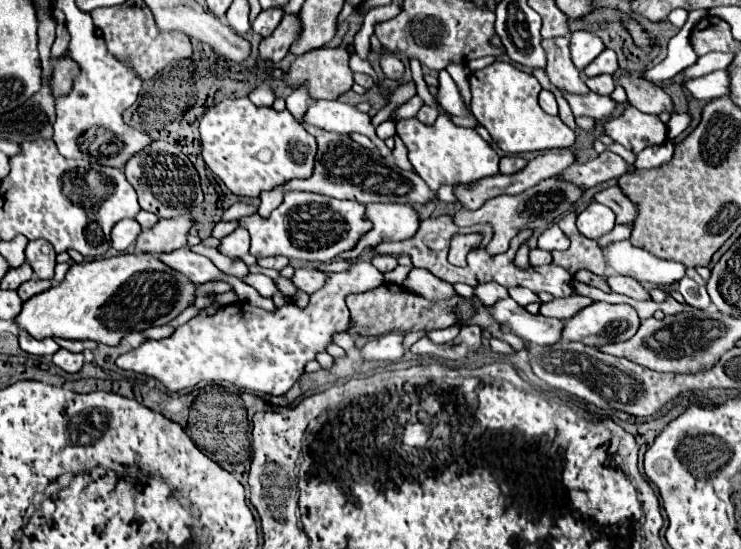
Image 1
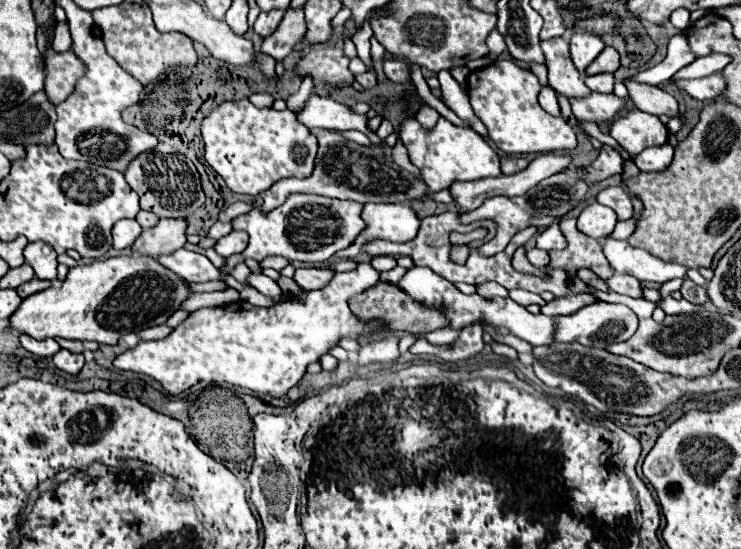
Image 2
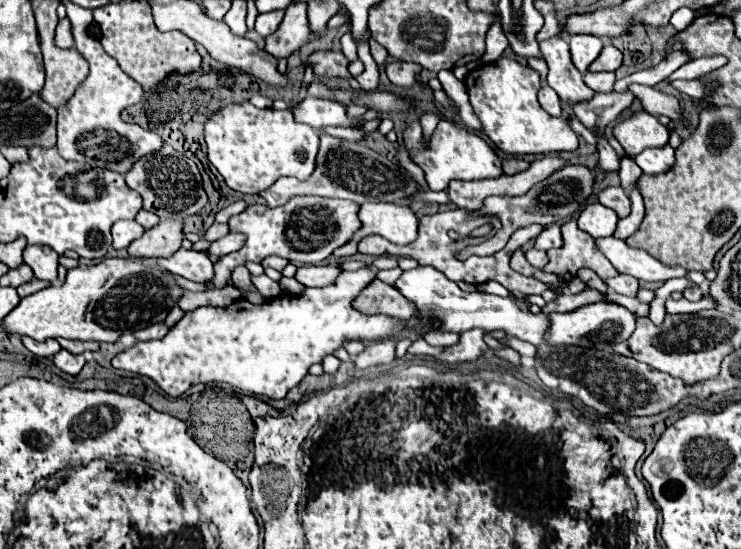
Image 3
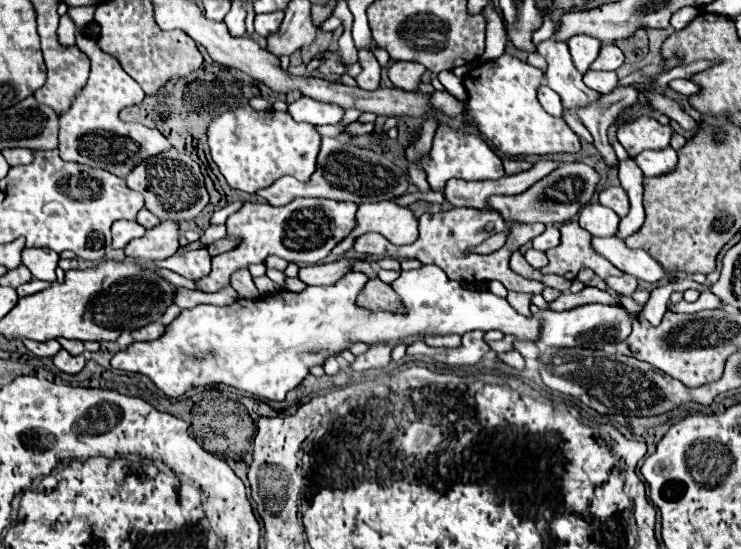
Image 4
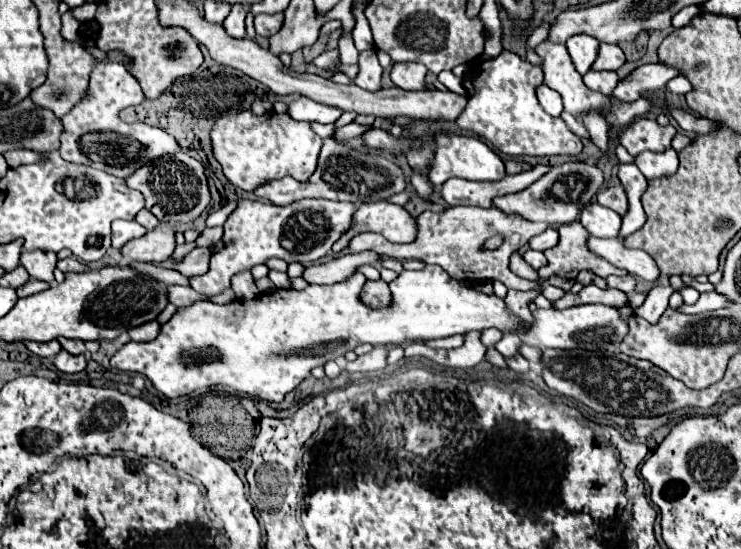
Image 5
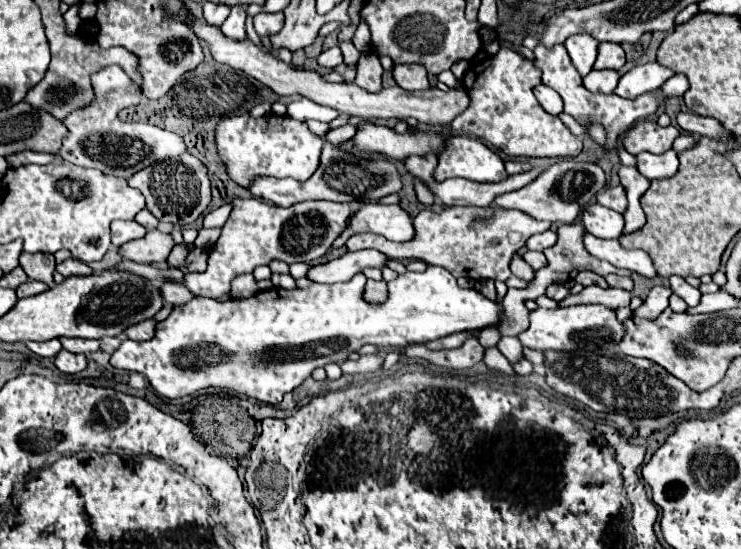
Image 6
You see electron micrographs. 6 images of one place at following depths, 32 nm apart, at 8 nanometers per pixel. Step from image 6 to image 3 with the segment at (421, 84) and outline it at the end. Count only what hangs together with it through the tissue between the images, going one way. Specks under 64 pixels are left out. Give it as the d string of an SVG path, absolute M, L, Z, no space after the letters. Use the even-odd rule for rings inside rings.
M392 60L386 64L386 74L390 78L392 84L402 86L402 88L410 88L418 82L422 68L412 64L412 62L400 62L400 60Z

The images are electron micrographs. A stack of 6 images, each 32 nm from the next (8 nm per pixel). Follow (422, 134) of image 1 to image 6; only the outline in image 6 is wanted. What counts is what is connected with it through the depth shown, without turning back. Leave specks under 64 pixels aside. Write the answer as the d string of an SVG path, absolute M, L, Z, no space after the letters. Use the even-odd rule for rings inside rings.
M454 136L448 142L446 152L438 156L434 176L436 180L460 176L474 182L500 182L508 174L504 170L502 158L478 138Z

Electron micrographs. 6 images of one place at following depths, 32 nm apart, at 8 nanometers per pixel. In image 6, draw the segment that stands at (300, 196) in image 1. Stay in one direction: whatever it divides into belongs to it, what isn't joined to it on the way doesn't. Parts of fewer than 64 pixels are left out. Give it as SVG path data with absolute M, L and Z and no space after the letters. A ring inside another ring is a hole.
M232 200L232 212L222 226L222 234L208 250L208 266L204 272L186 272L182 282L170 280L188 288L196 296L222 298L230 292L230 284L236 276L252 274L256 266L268 266L272 260L286 264L314 262L326 254L330 244L342 234L352 216L350 204L336 204L324 200L308 200L288 208L266 204L260 200Z

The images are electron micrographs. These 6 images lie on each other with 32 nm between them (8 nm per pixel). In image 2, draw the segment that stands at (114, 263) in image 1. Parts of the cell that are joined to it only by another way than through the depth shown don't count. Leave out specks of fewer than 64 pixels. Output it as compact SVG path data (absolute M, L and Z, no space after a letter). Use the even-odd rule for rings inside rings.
M118 256L70 268L62 286L50 286L44 292L24 298L8 322L10 328L36 340L68 338L116 344L118 338L126 334L126 316L130 332L158 326L180 308L180 302L186 300L186 296L188 288L182 284L180 276L166 270L154 258Z

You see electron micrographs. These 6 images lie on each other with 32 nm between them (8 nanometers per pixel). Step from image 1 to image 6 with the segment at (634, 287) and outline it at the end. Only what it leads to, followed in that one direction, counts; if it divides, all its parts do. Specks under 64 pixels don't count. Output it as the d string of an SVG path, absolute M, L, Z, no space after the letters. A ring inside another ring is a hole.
M608 274L608 276L604 276L604 280L608 282L608 286L614 286L614 288L624 288L624 290L632 290L632 286L634 286L632 278L618 276L618 274Z

